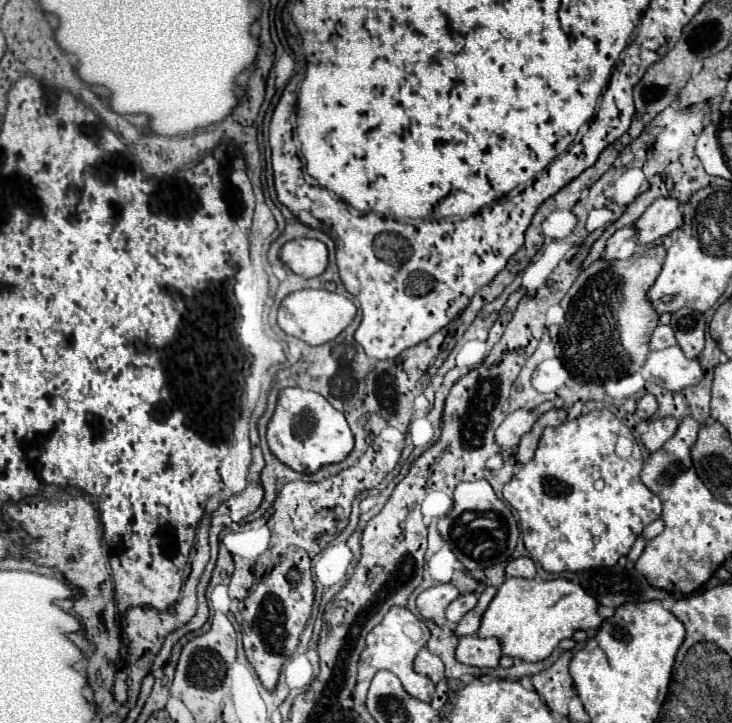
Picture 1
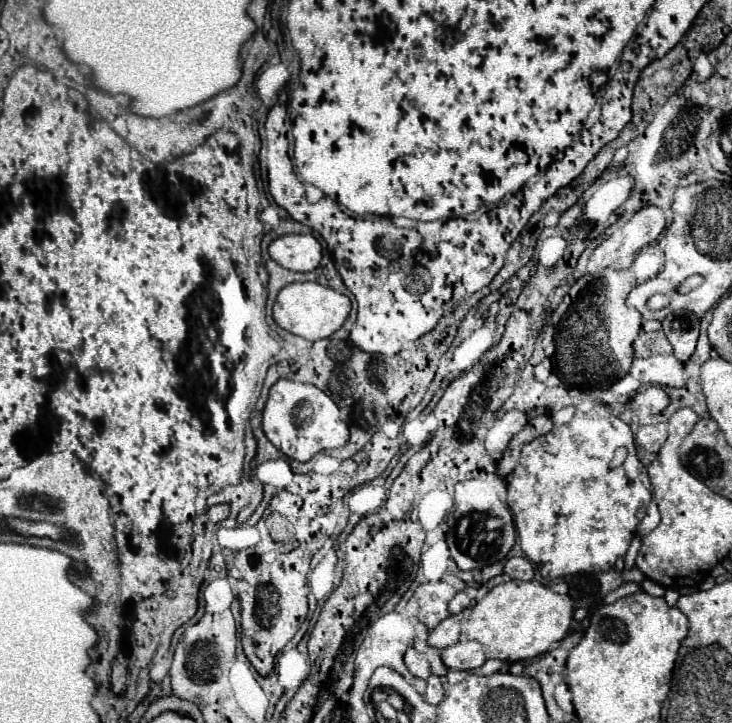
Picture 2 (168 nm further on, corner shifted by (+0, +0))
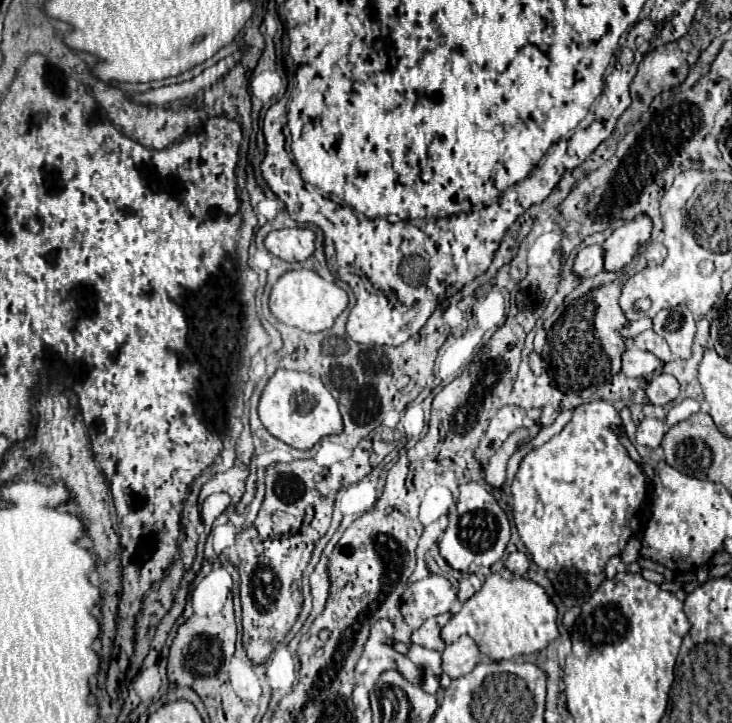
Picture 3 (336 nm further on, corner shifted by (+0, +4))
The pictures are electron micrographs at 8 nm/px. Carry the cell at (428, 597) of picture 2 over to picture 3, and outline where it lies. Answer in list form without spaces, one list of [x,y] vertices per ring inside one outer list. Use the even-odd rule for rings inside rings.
[[[430,575],[422,581],[408,585],[400,599],[400,613],[404,621],[418,629],[428,617],[448,613],[456,603],[456,591],[444,577]]]

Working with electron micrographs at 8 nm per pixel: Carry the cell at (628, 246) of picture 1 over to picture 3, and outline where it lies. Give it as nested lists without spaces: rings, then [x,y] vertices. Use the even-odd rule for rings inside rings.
[[[590,245],[590,247],[584,247],[578,251],[576,259],[574,259],[574,275],[578,275],[580,279],[588,279],[588,277],[594,277],[596,273],[602,271],[602,247],[600,245]]]

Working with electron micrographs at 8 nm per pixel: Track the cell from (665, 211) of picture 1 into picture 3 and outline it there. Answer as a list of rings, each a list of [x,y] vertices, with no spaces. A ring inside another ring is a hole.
[[[638,215],[622,227],[614,229],[612,235],[602,243],[604,249],[604,271],[620,271],[632,261],[640,245],[650,239],[652,223],[648,215]]]

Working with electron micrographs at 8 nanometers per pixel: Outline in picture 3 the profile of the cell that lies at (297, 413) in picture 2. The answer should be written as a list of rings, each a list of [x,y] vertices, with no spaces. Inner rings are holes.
[[[278,369],[266,383],[260,395],[258,415],[264,427],[288,443],[294,449],[310,449],[324,435],[334,435],[342,431],[342,417],[336,399],[324,387],[324,383],[310,373],[300,373],[292,369]]]

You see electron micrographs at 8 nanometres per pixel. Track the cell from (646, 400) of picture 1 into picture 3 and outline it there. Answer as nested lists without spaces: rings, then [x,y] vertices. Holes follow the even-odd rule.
[[[668,373],[654,375],[646,387],[646,395],[654,405],[668,405],[678,397],[678,393],[680,393],[680,383],[676,381],[674,375]]]

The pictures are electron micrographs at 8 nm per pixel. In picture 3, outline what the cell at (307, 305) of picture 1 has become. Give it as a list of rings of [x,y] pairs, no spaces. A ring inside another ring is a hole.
[[[294,269],[284,273],[272,287],[270,293],[270,311],[272,315],[292,327],[298,327],[308,333],[324,331],[332,327],[334,319],[346,309],[348,295],[336,283],[328,283],[316,271],[310,269]]]

